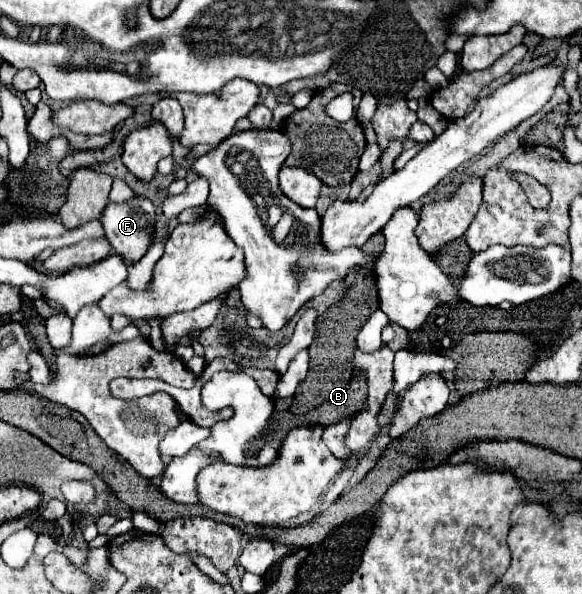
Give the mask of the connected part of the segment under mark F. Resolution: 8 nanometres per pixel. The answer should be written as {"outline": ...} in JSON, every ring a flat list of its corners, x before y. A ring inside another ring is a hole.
{"outline":[[135,198,129,204,109,204,103,212,101,224,105,228,105,238,113,246,113,250,123,258,127,266,137,264,147,250,151,248,151,238,155,232,155,206,147,198]]}

